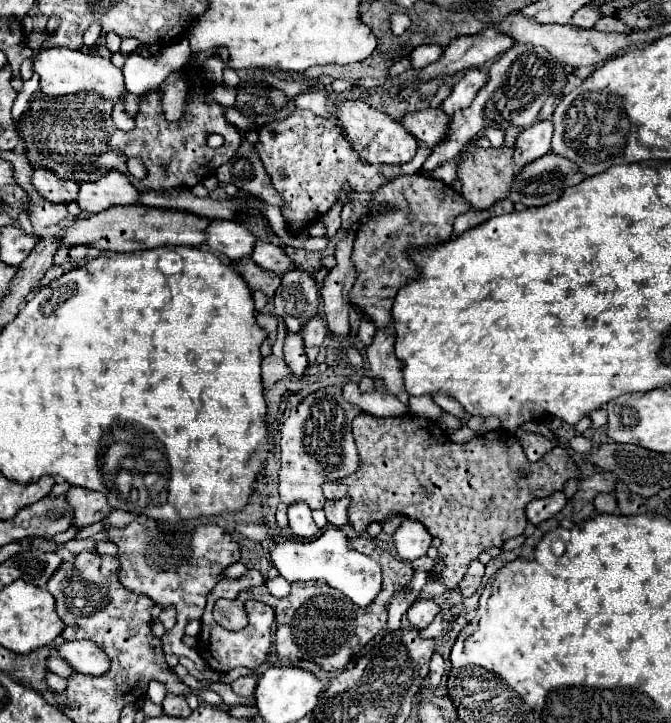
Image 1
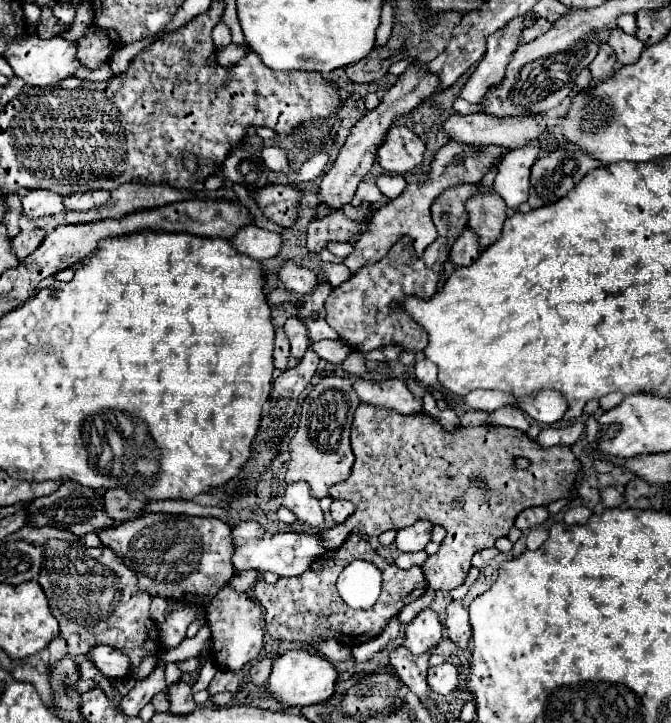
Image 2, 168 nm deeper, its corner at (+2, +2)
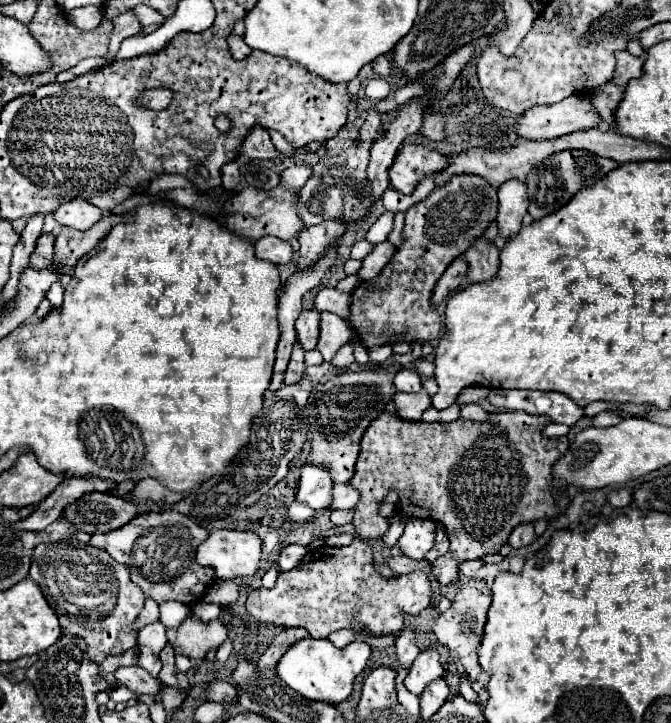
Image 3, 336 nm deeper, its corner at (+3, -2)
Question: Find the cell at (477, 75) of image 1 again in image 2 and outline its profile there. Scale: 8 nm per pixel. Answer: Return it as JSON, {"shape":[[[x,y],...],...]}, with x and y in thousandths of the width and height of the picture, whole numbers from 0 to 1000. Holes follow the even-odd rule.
{"shape":[[[765,25],[747,41],[741,41],[738,47],[732,47],[726,53],[723,80],[711,89],[711,94],[702,102],[702,108],[696,111],[696,116],[684,124],[684,130],[681,130],[684,136],[711,144],[711,141],[717,141],[717,136],[723,133],[729,119],[750,111],[753,91],[756,91],[765,69],[773,64],[776,36],[779,36],[779,28]]]}

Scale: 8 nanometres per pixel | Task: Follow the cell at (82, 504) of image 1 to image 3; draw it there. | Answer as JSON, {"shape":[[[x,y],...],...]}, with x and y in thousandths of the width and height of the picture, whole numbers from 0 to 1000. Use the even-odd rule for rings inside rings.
{"shape":[[[227,661],[209,664],[209,667],[203,669],[203,675],[200,675],[200,689],[206,692],[206,694],[203,694],[206,708],[224,708],[221,697],[218,697],[221,689],[224,689],[227,694],[232,694],[232,697],[244,697],[244,694],[247,694],[247,697],[259,697],[259,694],[271,692],[271,686],[274,686],[274,683],[262,683],[262,680],[244,675],[235,664],[227,664]]]}

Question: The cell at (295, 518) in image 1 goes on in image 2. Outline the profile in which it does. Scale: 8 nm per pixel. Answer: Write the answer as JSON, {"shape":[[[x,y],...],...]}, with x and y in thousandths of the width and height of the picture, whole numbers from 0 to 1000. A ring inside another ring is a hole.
{"shape":[[[440,667],[428,672],[422,700],[431,703],[440,716],[463,730],[475,730],[481,725],[481,708],[475,703],[475,692],[461,683],[461,672],[455,667]]]}

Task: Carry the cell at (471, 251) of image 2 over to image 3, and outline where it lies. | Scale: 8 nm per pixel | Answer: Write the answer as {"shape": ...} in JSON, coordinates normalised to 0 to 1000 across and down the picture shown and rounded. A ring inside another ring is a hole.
{"shape":[[[689,357],[677,360],[668,368],[668,373],[659,379],[659,385],[653,387],[653,393],[644,404],[644,423],[653,423],[671,404],[677,404],[689,390],[694,390],[697,387],[694,376],[697,376],[697,365]]]}

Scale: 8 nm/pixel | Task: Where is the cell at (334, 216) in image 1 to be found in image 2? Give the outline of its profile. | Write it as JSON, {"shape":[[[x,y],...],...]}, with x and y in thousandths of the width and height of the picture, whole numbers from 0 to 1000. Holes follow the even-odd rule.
{"shape":[[[613,89],[604,97],[604,102],[595,105],[595,111],[574,127],[568,144],[526,172],[511,205],[502,213],[502,221],[496,224],[496,230],[478,246],[478,263],[475,263],[478,274],[475,277],[484,279],[487,285],[496,285],[496,288],[520,282],[532,257],[535,257],[535,252],[553,235],[553,227],[559,224],[559,207],[571,196],[571,188],[580,180],[580,174],[586,172],[586,166],[595,158],[613,155],[618,147],[627,144],[627,138],[633,138],[645,127],[651,127],[651,122],[654,122],[654,111],[651,111],[651,105],[639,102],[636,89]]]}

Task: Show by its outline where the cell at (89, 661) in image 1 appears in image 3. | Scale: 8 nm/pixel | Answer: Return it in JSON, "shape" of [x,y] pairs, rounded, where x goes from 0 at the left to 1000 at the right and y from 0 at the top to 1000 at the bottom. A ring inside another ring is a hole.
{"shape":[[[194,921],[194,924],[176,924],[173,929],[176,946],[185,946],[203,960],[221,960],[221,963],[235,963],[244,954],[244,946],[238,946],[235,938],[224,935],[215,924],[209,921]]]}

